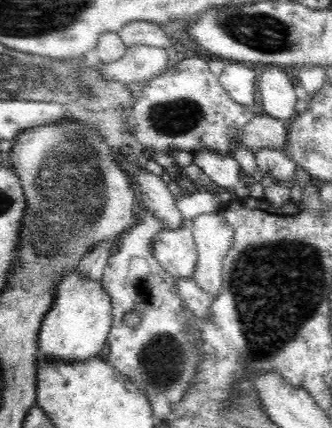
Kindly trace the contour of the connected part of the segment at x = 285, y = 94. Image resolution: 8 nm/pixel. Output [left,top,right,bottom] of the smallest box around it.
[257,65,298,126]

